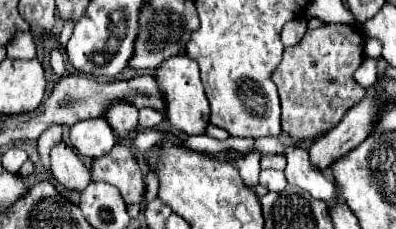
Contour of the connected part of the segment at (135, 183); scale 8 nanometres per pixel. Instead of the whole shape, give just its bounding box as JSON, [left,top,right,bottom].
[91,145,145,205]

